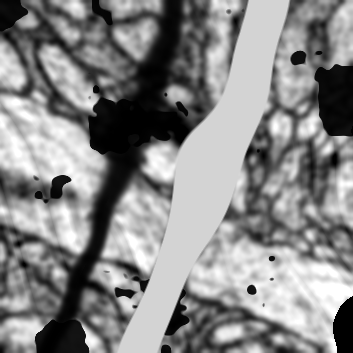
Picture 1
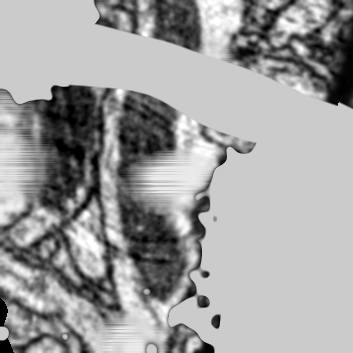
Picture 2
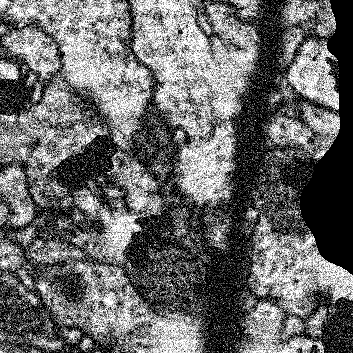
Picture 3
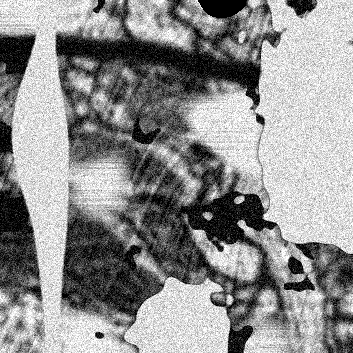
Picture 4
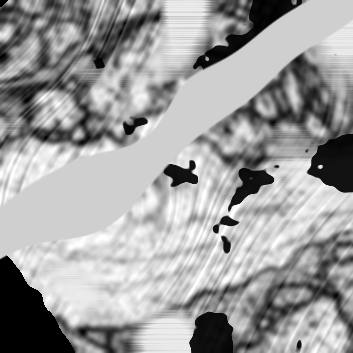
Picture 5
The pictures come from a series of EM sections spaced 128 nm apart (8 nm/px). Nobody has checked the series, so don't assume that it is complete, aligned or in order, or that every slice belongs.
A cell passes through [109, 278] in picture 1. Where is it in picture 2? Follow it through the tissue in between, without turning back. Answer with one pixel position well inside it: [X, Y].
[86, 247]

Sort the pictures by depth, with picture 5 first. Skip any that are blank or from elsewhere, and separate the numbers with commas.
5, 1, 2, 4, 3

